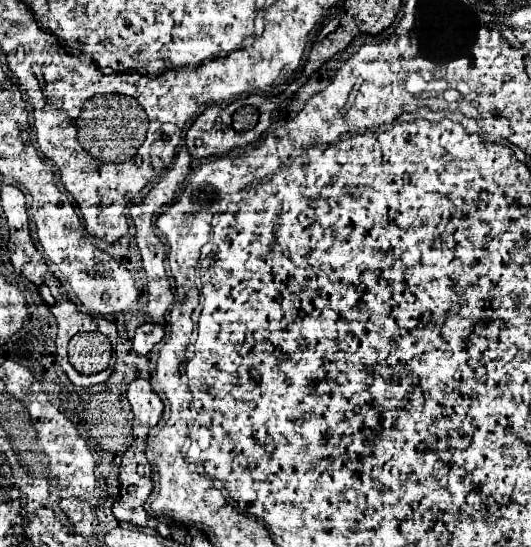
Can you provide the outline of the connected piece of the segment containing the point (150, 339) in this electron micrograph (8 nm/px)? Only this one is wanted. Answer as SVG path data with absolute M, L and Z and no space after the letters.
M143 323L137 327L133 337L133 351L137 355L147 355L163 339L163 327L157 323Z

